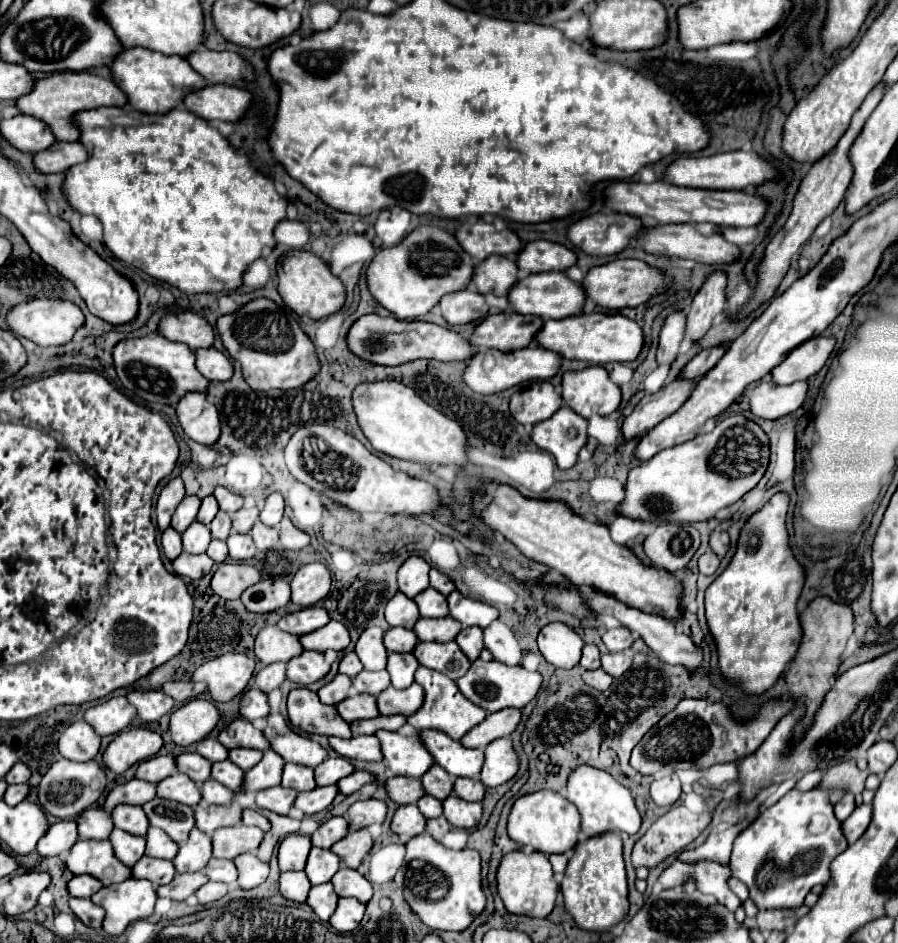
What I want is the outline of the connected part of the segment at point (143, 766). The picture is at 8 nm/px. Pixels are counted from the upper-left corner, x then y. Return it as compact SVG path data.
M157 754L157 756L151 756L151 758L143 760L143 762L139 764L135 776L141 778L141 780L155 782L155 784L157 784L159 780L171 776L175 770L177 770L177 768L175 768L175 756L171 756L171 754L159 756L159 754Z

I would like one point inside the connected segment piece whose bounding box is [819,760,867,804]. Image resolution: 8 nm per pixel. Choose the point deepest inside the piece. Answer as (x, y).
(846, 777)

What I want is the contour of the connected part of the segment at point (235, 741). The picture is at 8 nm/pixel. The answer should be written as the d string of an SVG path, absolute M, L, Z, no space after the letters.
M233 720L225 730L219 732L219 742L225 748L255 748L255 750L267 750L267 738L261 730L257 730L249 720Z

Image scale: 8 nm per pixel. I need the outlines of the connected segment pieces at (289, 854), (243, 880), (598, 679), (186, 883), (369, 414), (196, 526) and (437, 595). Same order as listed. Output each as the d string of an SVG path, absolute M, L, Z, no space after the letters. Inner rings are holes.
M291 834L279 844L279 868L285 870L303 870L307 854L311 850L311 838L301 834Z
M251 852L237 856L235 858L235 866L239 870L237 886L243 888L243 890L249 890L249 888L255 888L255 886L263 884L267 880L267 876L269 876L269 864L261 862Z
M599 668L599 670L583 672L581 678L583 678L583 682L585 682L587 686L591 686L591 688L595 688L595 690L607 690L607 688L611 686L611 682L613 682L613 678L611 678L607 672L603 672L601 668Z
M191 872L191 874L177 874L173 878L173 882L159 886L157 894L171 898L171 900L185 900L187 896L191 896L193 892L197 892L205 882L207 882L207 874L205 872Z
M395 380L359 384L353 392L353 406L365 438L377 452L423 466L467 466L467 436L463 428L429 406L413 388Z
M193 522L181 536L183 536L183 550L187 554L203 554L211 542L211 532L201 522Z
M431 586L425 588L419 596L415 596L415 602L417 602L423 618L443 618L449 614L447 598Z

